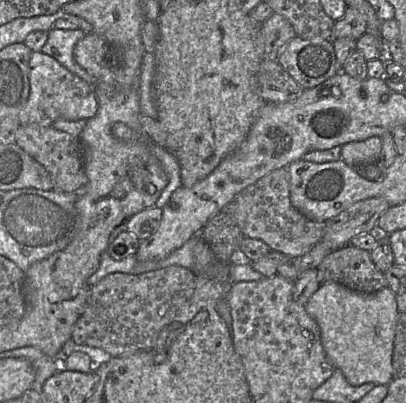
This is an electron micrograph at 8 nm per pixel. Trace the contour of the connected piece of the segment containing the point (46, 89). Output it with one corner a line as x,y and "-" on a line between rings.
43,52
31,53
29,60
30,94
20,113
21,125
52,126
57,120
77,121
93,117
97,111
95,86
73,74

